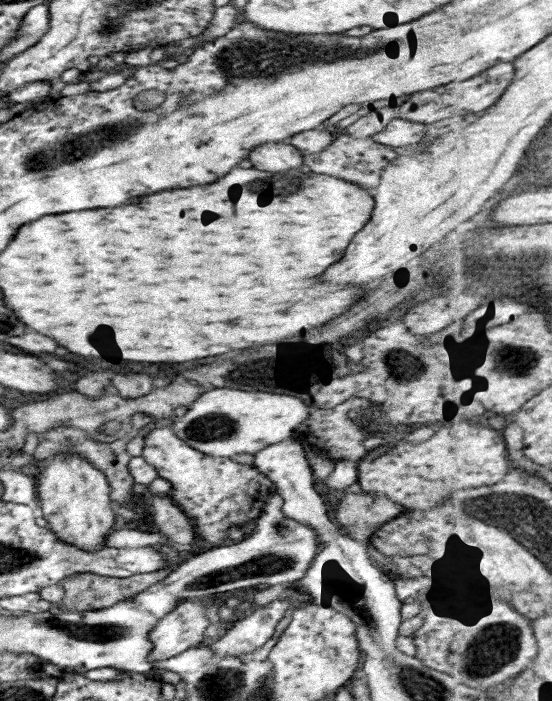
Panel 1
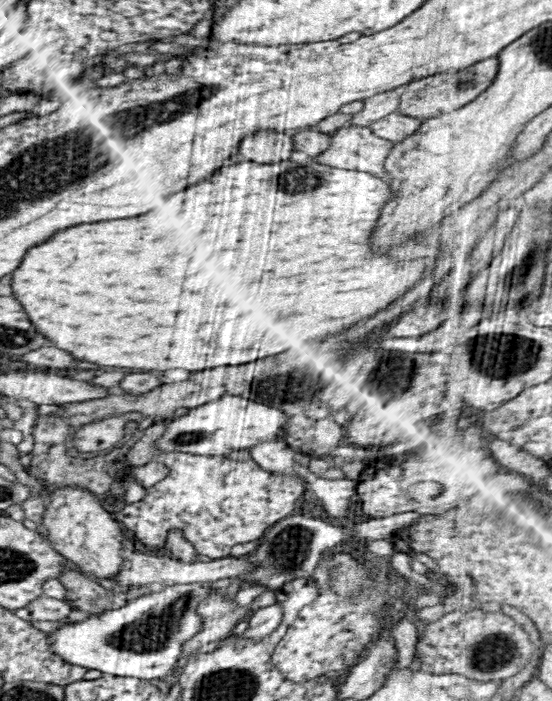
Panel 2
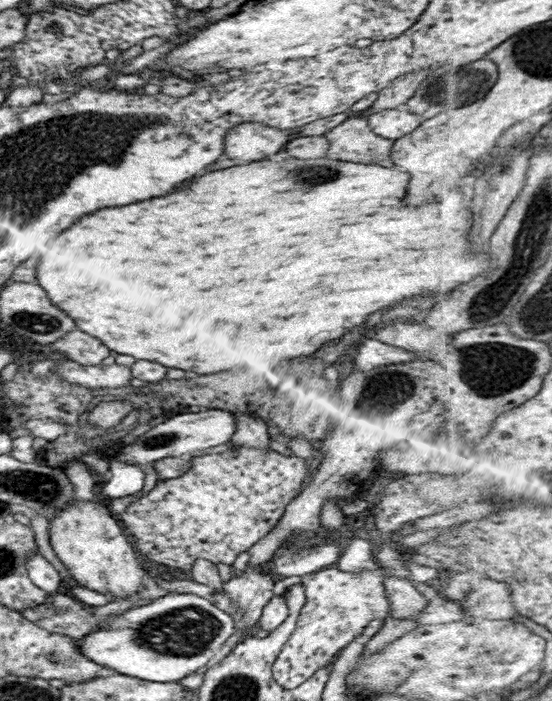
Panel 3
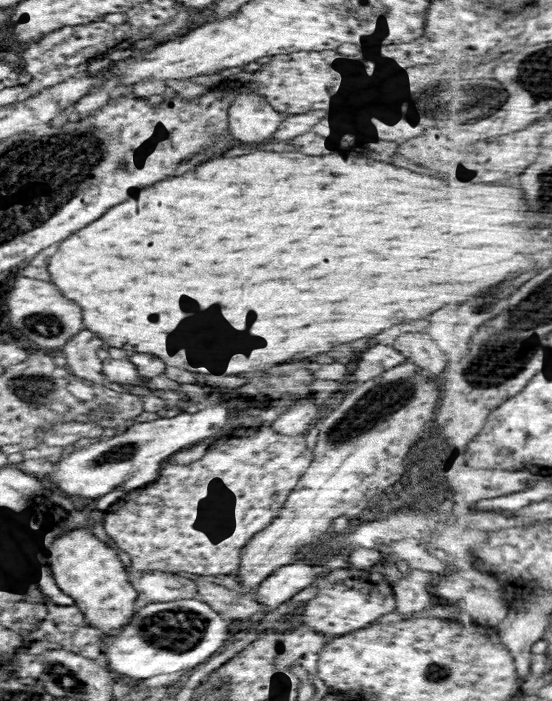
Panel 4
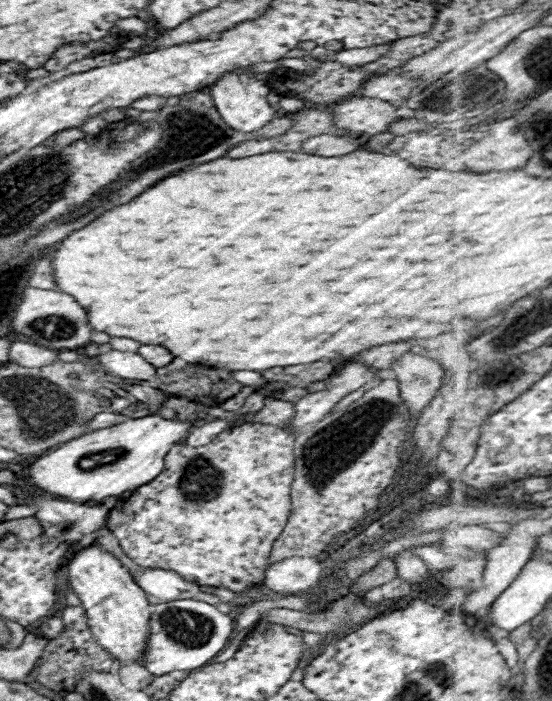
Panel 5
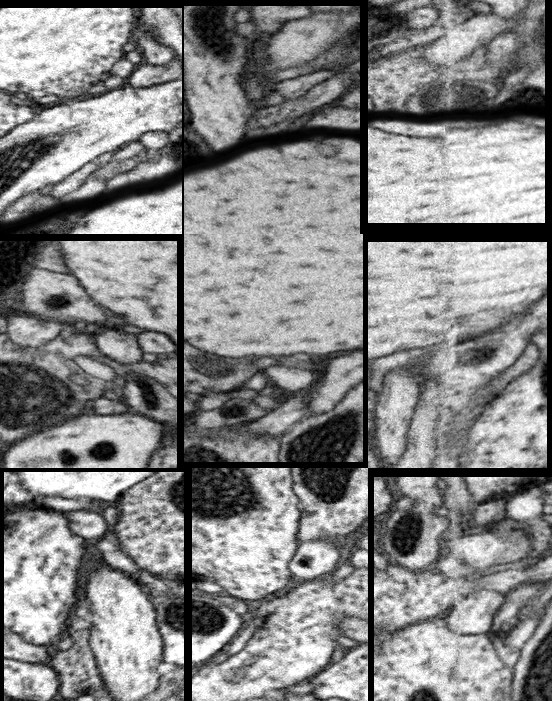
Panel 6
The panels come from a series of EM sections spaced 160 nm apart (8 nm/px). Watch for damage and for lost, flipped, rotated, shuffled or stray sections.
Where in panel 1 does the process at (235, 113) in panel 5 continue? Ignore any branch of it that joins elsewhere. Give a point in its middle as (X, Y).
(272, 157)

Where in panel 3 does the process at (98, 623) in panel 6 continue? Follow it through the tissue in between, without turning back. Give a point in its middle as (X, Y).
(88, 541)

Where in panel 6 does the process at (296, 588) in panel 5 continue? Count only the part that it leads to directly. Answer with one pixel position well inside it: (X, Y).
(314, 559)

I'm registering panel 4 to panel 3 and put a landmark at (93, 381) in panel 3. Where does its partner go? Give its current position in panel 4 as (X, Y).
(86, 383)

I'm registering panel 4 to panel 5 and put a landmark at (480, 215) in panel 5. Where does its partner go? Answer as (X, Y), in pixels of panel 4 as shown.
(474, 216)

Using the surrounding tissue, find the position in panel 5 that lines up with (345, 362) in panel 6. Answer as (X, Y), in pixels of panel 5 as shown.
(355, 370)

